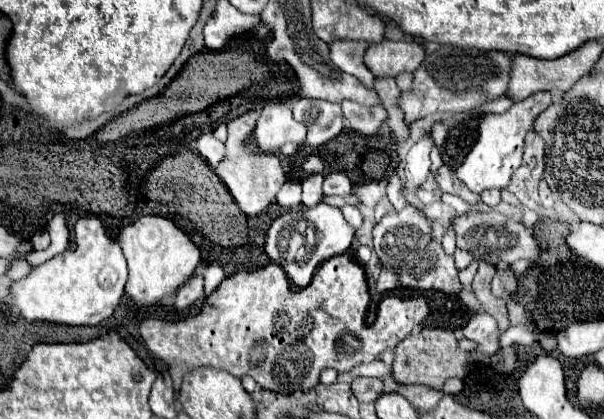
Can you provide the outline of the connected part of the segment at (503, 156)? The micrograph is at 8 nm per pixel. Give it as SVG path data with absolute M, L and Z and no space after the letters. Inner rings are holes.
M535 93L529 95L523 101L517 101L509 111L501 115L483 115L479 117L479 127L477 127L477 143L465 157L463 165L457 167L457 177L473 191L481 193L483 189L505 189L511 181L511 175L521 167L521 157L523 157L523 143L525 135L531 131L533 121L539 113L543 113L551 105L551 93Z

